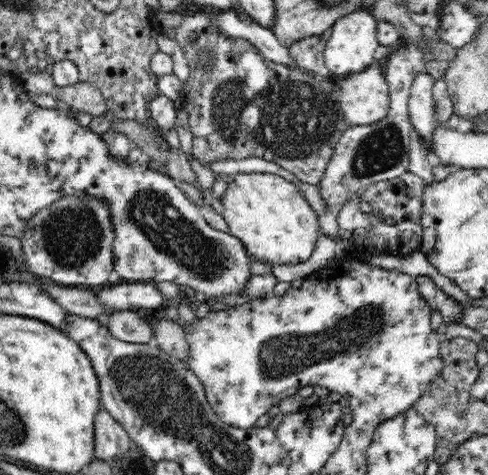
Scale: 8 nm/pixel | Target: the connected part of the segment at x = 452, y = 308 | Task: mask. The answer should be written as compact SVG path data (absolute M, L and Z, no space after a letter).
M416 275L415 282L419 293L428 302L432 310L439 311L445 324L450 324L457 317L457 314L462 310L462 306L456 299L445 294L445 291L438 289L434 281L428 275Z

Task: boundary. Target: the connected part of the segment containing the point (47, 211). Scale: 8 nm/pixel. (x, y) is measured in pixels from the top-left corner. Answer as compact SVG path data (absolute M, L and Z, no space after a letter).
M84 195L83 198L68 196L48 208L38 210L38 214L28 222L28 228L21 238L22 257L29 266L29 271L39 275L42 280L68 287L107 285L107 278L113 271L112 248L114 233L107 208L101 203L102 198Z

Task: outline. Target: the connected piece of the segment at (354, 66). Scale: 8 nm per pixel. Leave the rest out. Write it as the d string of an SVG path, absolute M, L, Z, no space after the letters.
M366 5L336 19L327 32L327 41L323 50L329 75L359 74L376 61L374 52L380 46L377 37L377 24L378 20L369 13Z

